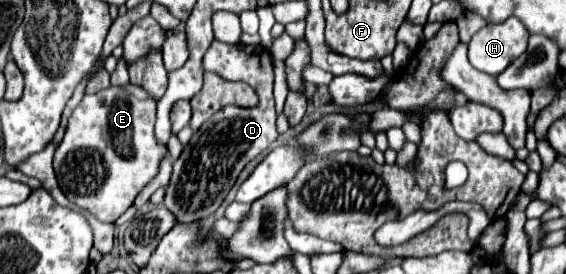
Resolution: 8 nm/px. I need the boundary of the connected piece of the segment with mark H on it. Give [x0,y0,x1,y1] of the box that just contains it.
[468,17,528,75]

